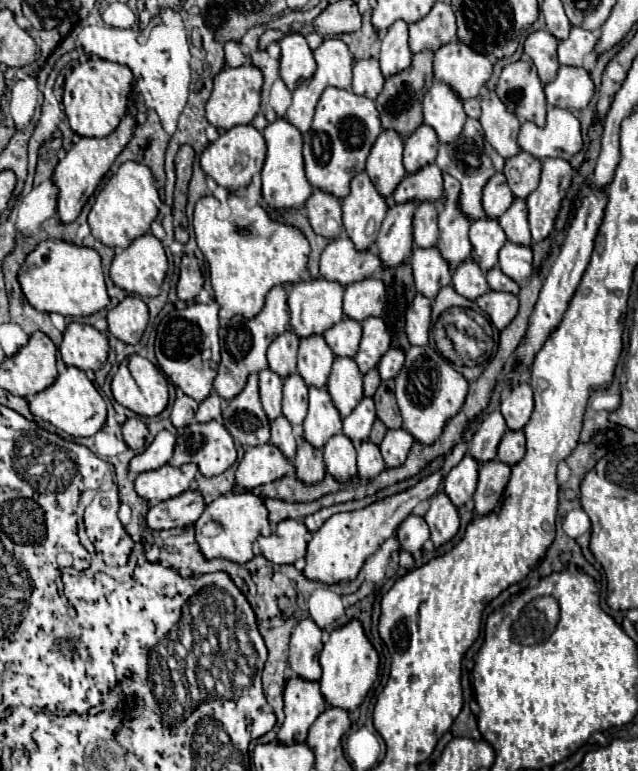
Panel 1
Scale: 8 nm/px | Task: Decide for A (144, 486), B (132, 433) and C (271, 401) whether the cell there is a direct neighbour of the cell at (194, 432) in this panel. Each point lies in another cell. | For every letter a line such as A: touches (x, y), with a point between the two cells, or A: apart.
A: touches (184, 464)
B: apart
C: apart

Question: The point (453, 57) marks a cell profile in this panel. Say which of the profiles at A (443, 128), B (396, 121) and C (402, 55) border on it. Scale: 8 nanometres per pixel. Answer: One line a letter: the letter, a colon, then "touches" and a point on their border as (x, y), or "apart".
A: touches (450, 87)
B: touches (433, 66)
C: apart

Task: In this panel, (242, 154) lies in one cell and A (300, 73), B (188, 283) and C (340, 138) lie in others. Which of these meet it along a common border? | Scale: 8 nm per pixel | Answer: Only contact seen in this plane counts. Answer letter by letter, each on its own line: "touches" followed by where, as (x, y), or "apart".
A: apart
B: apart
C: apart

